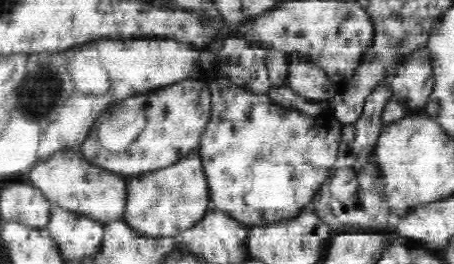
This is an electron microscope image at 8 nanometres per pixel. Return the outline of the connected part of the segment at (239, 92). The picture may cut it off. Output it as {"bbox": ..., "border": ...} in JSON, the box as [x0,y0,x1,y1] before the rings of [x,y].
{"bbox":[197,77,343,228],"border":[[[225,77],[208,81],[211,92],[211,118],[203,131],[197,154],[203,163],[211,207],[222,209],[248,228],[265,225],[267,212],[257,212],[245,204],[245,196],[253,192],[253,164],[287,160],[293,168],[293,188],[297,208],[312,202],[337,160],[343,123],[328,109],[312,117],[291,108],[281,108],[268,95],[252,94]]]}

